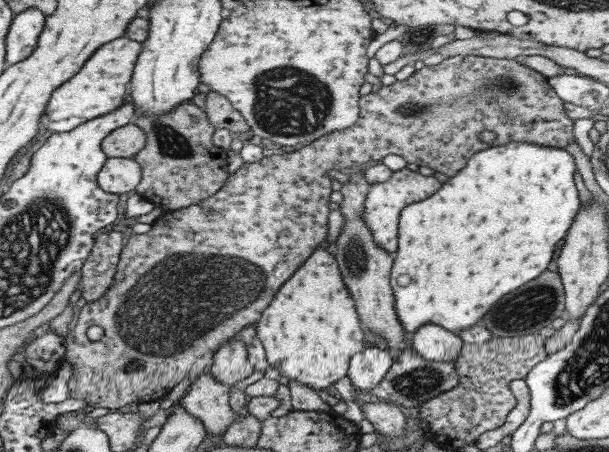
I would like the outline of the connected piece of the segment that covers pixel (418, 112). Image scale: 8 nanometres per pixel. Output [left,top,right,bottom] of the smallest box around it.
[63,54,575,409]

